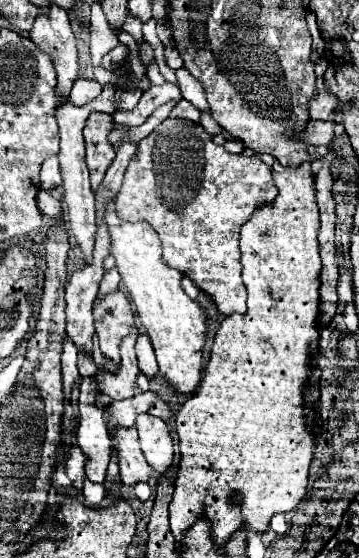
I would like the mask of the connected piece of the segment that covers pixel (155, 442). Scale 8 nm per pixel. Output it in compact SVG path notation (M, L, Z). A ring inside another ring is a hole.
M149 412L137 416L137 430L139 430L139 442L141 452L145 454L147 464L153 468L155 474L163 476L175 460L175 444L169 432L169 426L151 416Z

